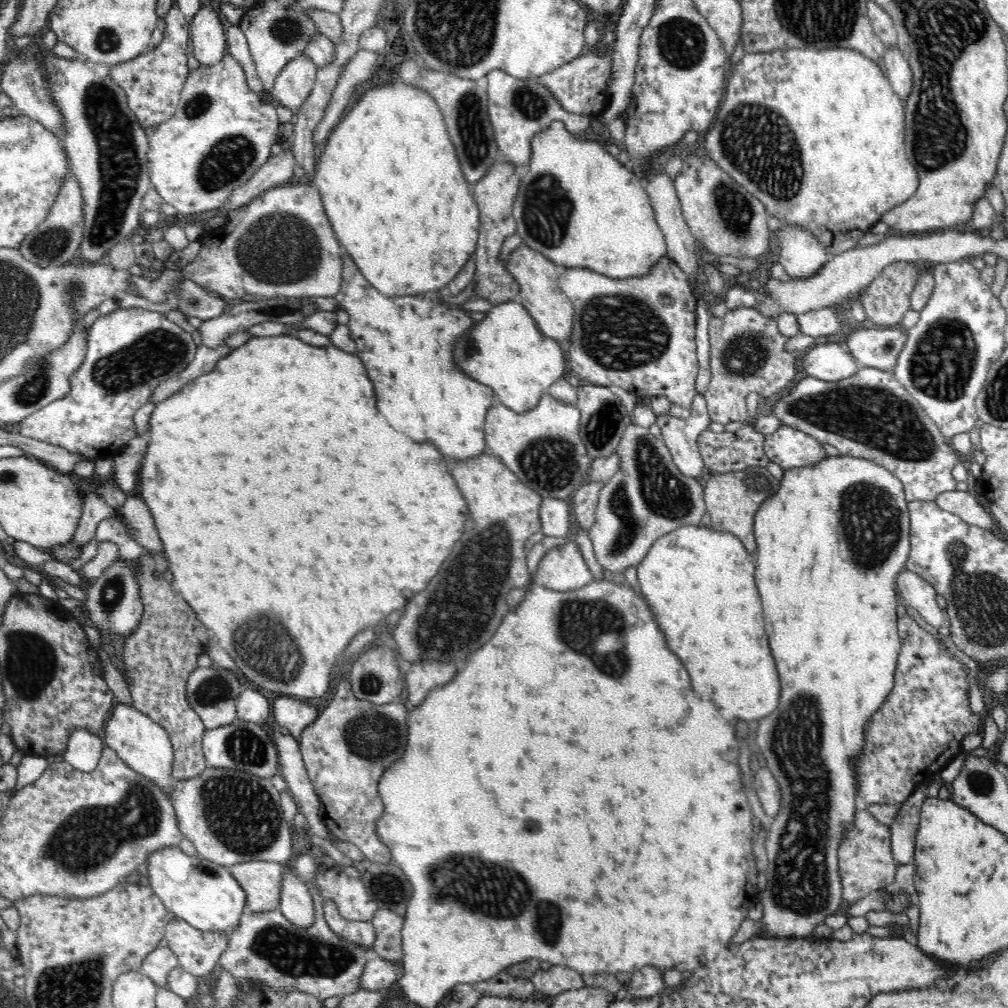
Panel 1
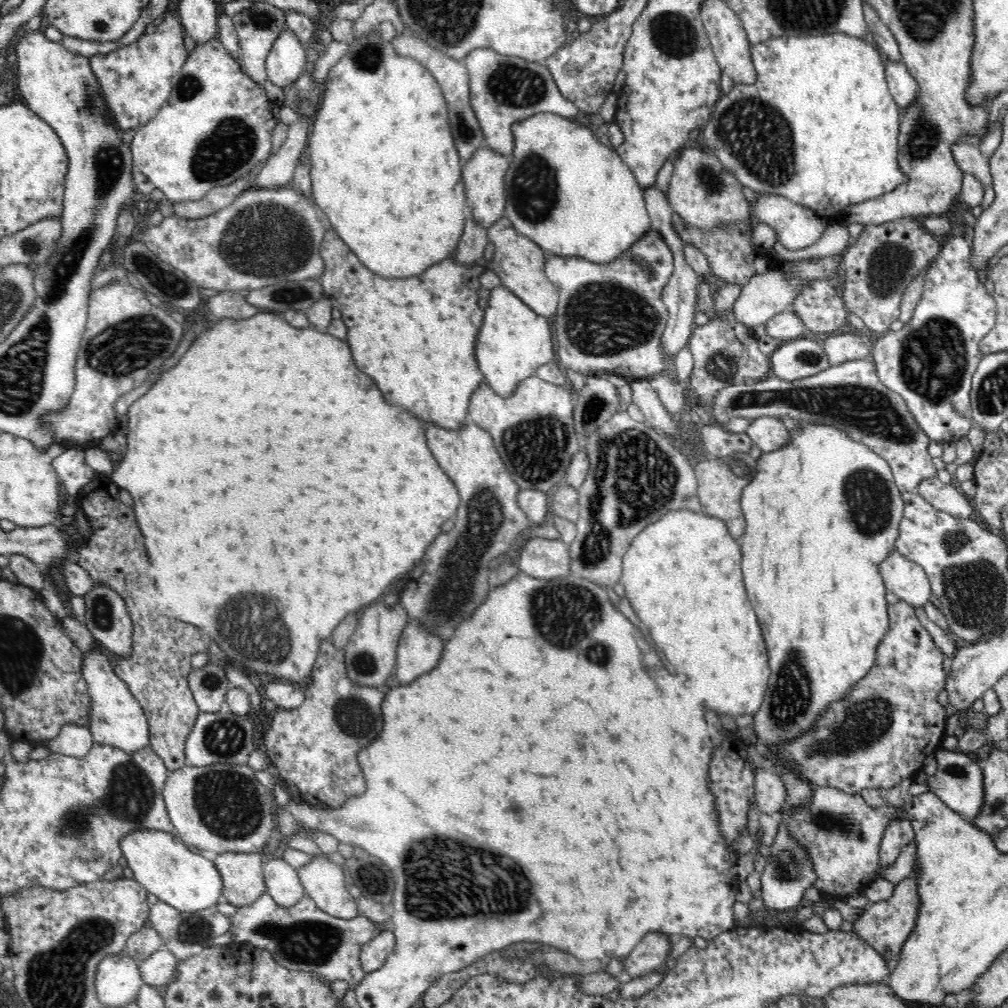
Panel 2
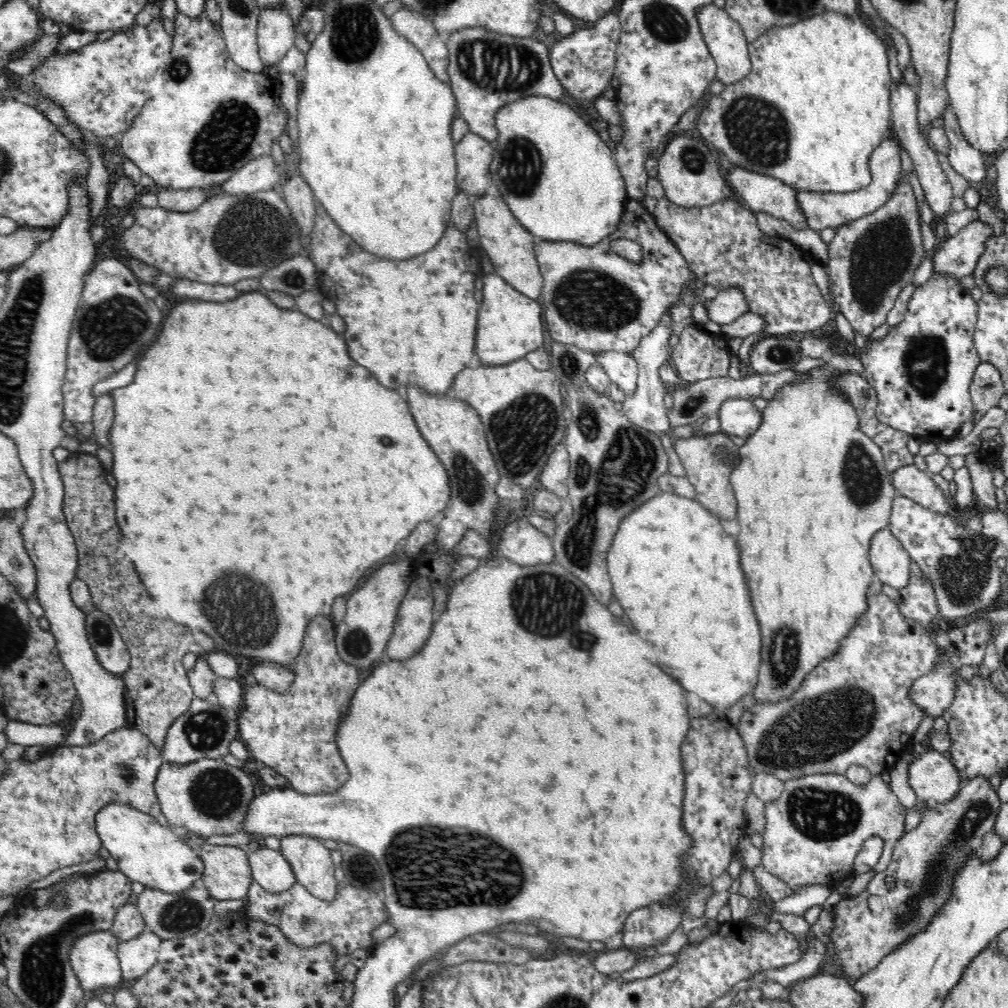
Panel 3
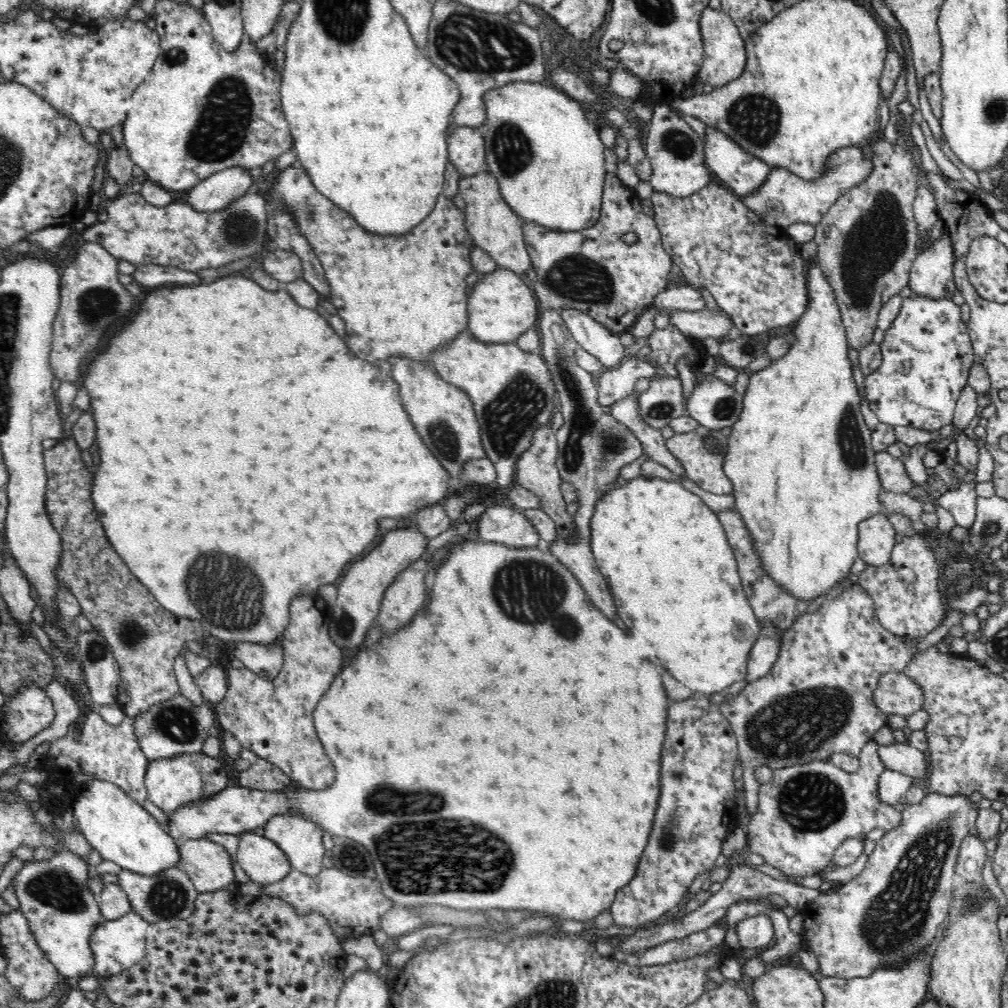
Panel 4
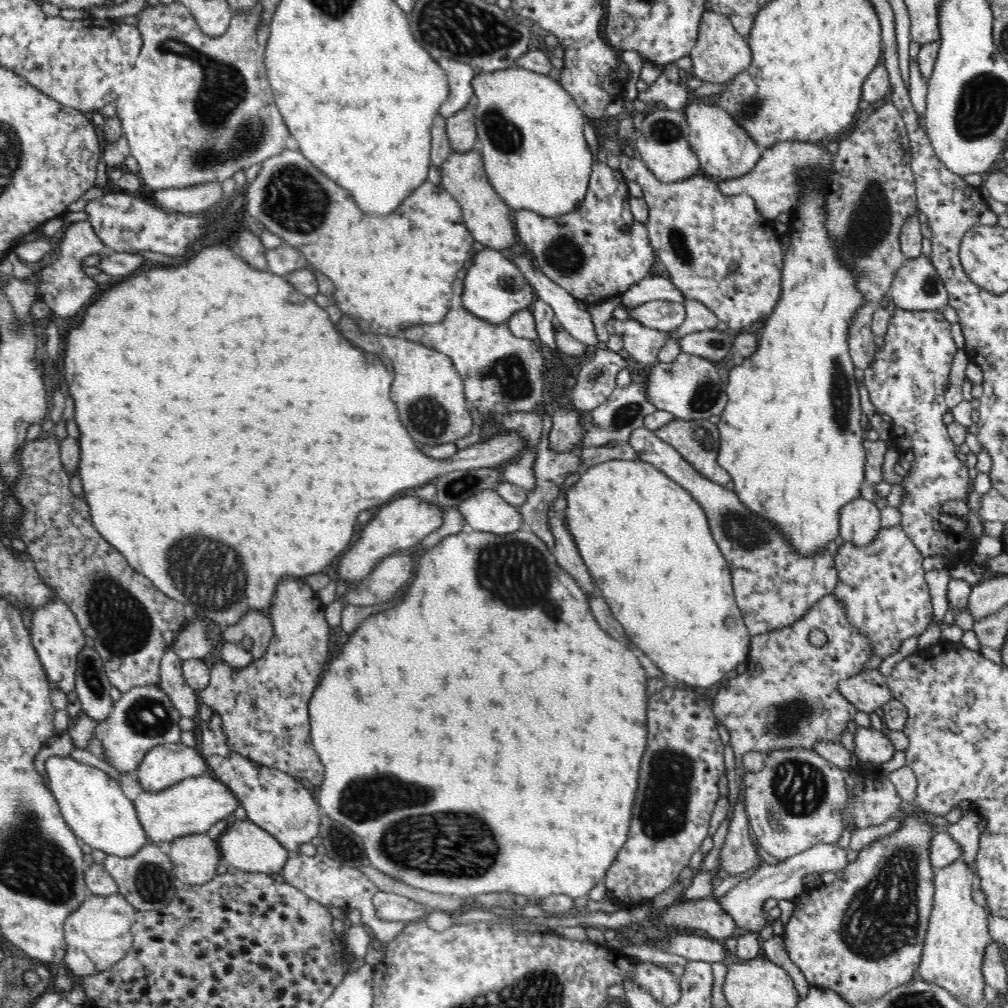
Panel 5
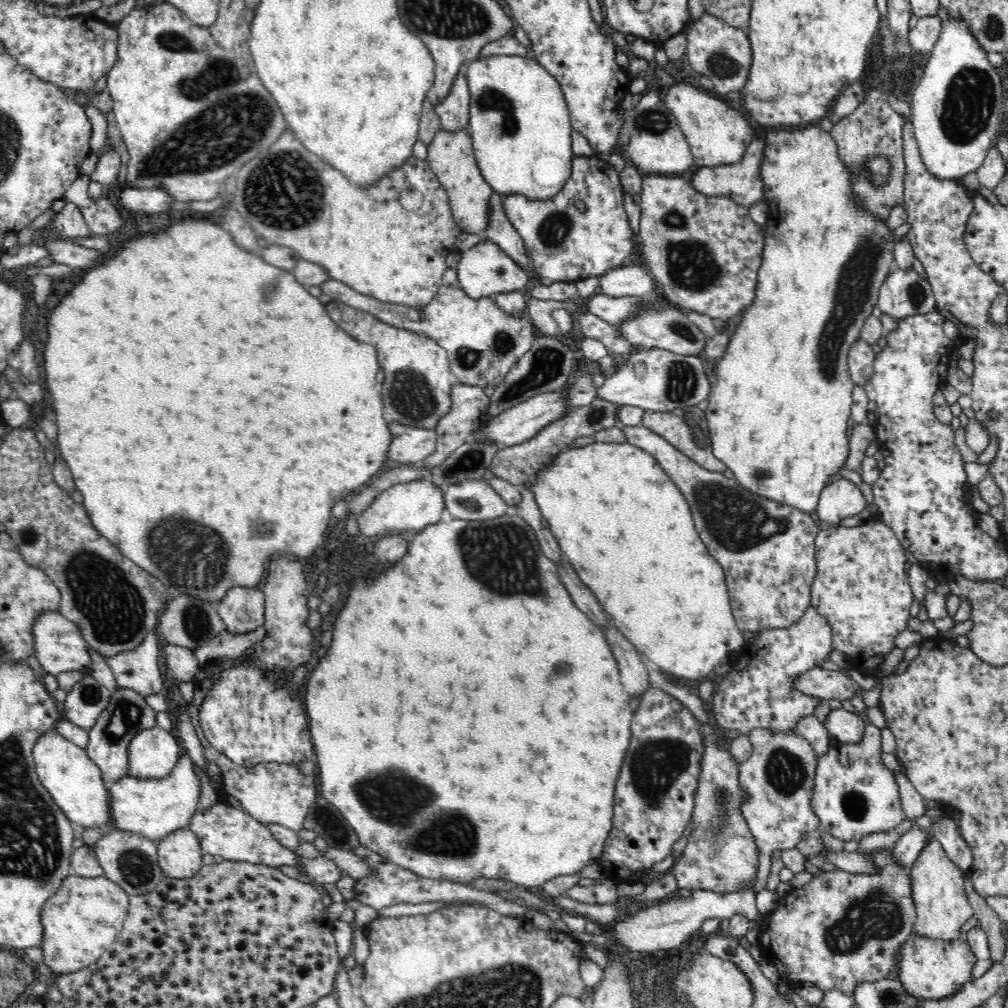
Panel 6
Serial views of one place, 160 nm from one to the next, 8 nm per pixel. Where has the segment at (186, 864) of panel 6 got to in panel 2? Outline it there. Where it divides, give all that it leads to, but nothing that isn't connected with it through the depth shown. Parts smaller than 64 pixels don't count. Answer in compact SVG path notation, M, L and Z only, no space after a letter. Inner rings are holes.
M222 852L214 865L223 881L223 901L235 907L252 905L267 893L262 855L253 852Z

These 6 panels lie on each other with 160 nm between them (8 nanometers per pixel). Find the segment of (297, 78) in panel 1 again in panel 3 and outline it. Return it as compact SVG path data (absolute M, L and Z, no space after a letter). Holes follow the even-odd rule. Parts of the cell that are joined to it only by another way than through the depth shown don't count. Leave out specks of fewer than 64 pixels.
M285 6L282 8L260 8L258 32L256 32L259 56L264 65L273 68L287 53L296 51L294 23Z

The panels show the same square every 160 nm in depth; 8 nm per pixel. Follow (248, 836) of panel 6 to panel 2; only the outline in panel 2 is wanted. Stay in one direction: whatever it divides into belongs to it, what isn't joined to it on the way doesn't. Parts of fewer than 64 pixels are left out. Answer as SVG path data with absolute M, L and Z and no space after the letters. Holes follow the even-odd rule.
M284 859L264 860L262 864L267 894L280 907L294 907L305 894L298 871Z

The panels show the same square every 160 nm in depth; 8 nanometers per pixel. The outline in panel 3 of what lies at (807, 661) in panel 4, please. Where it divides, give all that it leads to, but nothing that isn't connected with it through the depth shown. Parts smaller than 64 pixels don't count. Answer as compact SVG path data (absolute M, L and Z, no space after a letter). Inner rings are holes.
M870 590L868 593L868 610L858 618L858 622L850 628L850 632L840 640L840 648L834 656L822 660L813 672L806 676L800 684L800 688L789 697L783 697L782 700L778 702L770 702L770 704L754 704L752 710L746 710L744 716L736 726L742 740L744 741L746 751L748 751L748 763L750 763L750 768L754 770L755 773L767 772L777 776L781 781L786 782L786 780L794 780L800 778L800 776L808 776L813 773L835 773L836 775L846 774L846 768L855 764L856 766L863 766L868 769L868 772L875 774L882 774L892 768L902 757L907 756L904 749L908 744L913 744L912 736L916 732L916 728L920 726L920 722L926 718L926 713L920 709L920 706L916 705L912 701L912 697L908 695L910 692L910 686L916 678L929 674L933 669L935 669L935 661L939 658L938 656L938 645L933 640L933 634L928 629L925 629L916 620L911 618L906 618L898 605L893 602L885 593L874 594Z

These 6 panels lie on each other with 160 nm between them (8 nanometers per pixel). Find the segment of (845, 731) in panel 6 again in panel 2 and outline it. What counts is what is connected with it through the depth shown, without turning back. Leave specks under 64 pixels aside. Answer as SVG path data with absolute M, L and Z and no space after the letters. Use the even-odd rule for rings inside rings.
M938 750L934 754L937 761L935 776L927 776L925 786L927 792L938 796L947 807L958 812L965 819L974 820L984 804L984 771L980 768L978 760L967 755L967 752L952 752Z

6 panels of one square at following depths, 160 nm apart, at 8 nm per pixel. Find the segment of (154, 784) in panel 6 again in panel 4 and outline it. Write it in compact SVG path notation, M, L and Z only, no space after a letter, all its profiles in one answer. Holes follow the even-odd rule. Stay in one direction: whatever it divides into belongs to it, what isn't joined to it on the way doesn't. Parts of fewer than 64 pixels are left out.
M462 539L458 542L452 542L451 545L443 552L445 554L446 562L442 562L438 568L436 574L436 582L434 582L434 588L430 590L430 604L426 606L426 614L418 614L414 618L414 622L400 630L398 634L394 636L384 636L376 646L368 648L368 654L364 654L366 650L360 650L354 658L354 662L350 662L348 666L344 667L340 674L336 676L332 686L328 688L328 692L322 696L320 702L316 704L316 710L314 710L314 727L320 743L324 745L324 751L328 758L334 763L336 767L336 778L333 784L324 790L308 790L295 788L290 792L274 792L274 791L261 791L256 789L249 789L246 787L240 787L236 784L229 785L204 798L204 800L196 800L196 802L190 802L190 804L184 804L180 806L178 810L174 812L166 812L171 820L170 826L164 829L168 831L170 836L178 839L182 834L186 834L190 839L200 839L205 834L235 834L240 835L244 832L254 832L256 828L264 828L264 824L276 816L276 814L301 814L304 818L315 822L324 832L329 832L331 835L340 836L353 840L354 842L360 842L362 846L368 848L368 852L372 854L374 858L374 864L376 864L376 874L378 874L378 881L381 883L382 891L384 896L388 896L388 899L396 906L404 907L404 909L412 910L412 906L416 904L416 898L418 894L422 892L450 892L450 890L464 890L464 892L498 892L498 890L504 890L504 888L510 888L510 898L516 898L516 908L524 908L524 911L530 911L532 914L541 914L544 917L554 917L558 919L558 925L567 920L576 920L580 922L592 922L600 915L601 912L611 911L612 904L616 899L616 894L622 886L628 886L636 875L638 870L638 862L640 862L640 856L644 852L644 846L648 842L648 836L652 830L652 822L654 822L654 814L656 814L656 808L658 808L658 798L660 798L660 758L662 758L662 748L664 740L666 738L666 716L668 716L668 698L666 698L666 690L664 690L664 682L662 682L662 674L660 670L650 664L650 662L638 662L634 658L630 658L626 654L626 642L632 638L630 634L626 632L616 632L618 628L592 604L588 602L589 596L585 593L579 580L564 566L552 553L545 547L536 548L508 548L503 544L496 542L485 542L481 540L469 541ZM462 834L476 834L476 838L472 836L466 836L468 842L476 840L476 844L458 844L458 840L462 840L460 836Z

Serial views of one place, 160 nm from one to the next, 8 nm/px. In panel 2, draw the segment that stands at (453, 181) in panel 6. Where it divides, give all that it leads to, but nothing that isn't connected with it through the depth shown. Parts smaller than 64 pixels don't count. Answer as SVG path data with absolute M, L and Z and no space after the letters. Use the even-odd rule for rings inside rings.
M505 215L486 228L487 237L494 244L494 254L491 270L500 278L501 284L511 290L524 304L527 304L536 314L548 320L553 320L558 308L558 289L550 282L545 273L546 258L544 251L533 241L522 236L513 227Z

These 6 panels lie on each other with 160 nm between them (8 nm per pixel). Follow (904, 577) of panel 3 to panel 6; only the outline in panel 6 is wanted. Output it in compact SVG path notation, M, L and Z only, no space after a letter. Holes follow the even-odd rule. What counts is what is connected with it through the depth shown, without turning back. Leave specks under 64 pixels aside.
M838 474L822 488L816 513L826 526L838 527L840 520L858 516L866 508L866 498L858 485Z

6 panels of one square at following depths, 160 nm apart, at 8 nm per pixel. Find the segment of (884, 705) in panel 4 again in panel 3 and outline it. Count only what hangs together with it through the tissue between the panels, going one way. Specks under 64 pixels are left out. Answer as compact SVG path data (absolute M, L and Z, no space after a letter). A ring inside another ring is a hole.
M988 619L969 620L963 624L948 627L949 646L943 652L942 658L935 661L935 669L929 674L920 676L912 682L910 692L908 695L912 697L912 701L920 706L920 709L926 713L926 716L941 716L942 712L952 704L954 696L956 696L956 680L960 678L962 672L962 664L968 665L970 668L979 668L980 664L984 662L984 650L988 646L992 646L990 642L994 643L998 632L1000 632L1000 625Z

